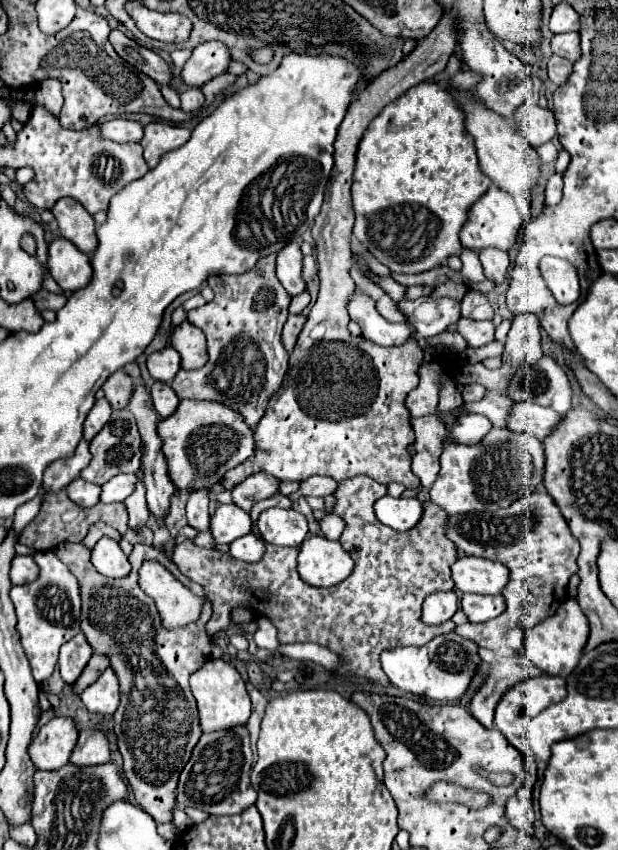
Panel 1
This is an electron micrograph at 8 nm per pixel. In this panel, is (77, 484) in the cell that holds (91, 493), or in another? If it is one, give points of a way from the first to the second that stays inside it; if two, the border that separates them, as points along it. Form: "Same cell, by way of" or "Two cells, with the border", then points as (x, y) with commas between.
Same cell, by way of (87, 494)

